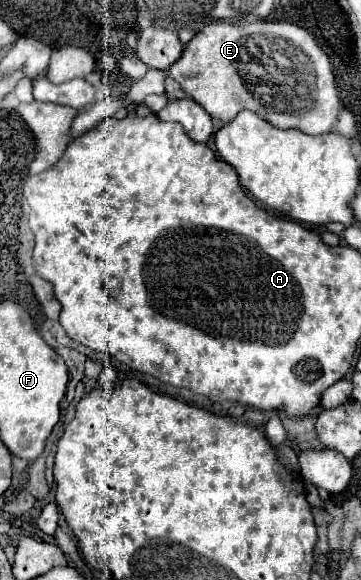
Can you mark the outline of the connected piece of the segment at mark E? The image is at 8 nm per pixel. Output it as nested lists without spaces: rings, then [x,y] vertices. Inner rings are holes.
[[[256,21],[246,25],[246,29],[230,23],[210,23],[196,33],[196,37],[184,47],[182,57],[168,67],[166,73],[176,79],[184,91],[214,119],[224,123],[232,121],[240,111],[250,109],[276,127],[296,127],[308,135],[322,135],[334,131],[338,113],[342,111],[336,77],[328,55],[316,43],[310,31],[288,21]],[[250,45],[254,45],[254,49],[262,49],[262,53],[250,53]]]

